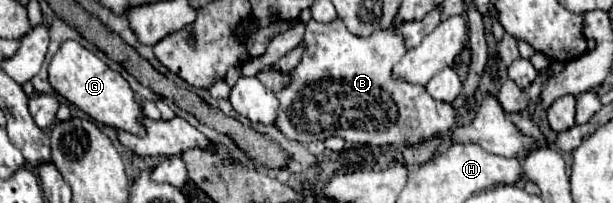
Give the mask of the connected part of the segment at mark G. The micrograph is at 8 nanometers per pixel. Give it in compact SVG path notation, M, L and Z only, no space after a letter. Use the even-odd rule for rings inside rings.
M65 41L59 47L49 63L49 83L61 97L77 105L97 123L109 125L113 129L123 129L133 135L145 135L145 125L141 123L141 105L129 83L119 73L111 71L103 61L99 61L91 51L81 47L77 41Z

